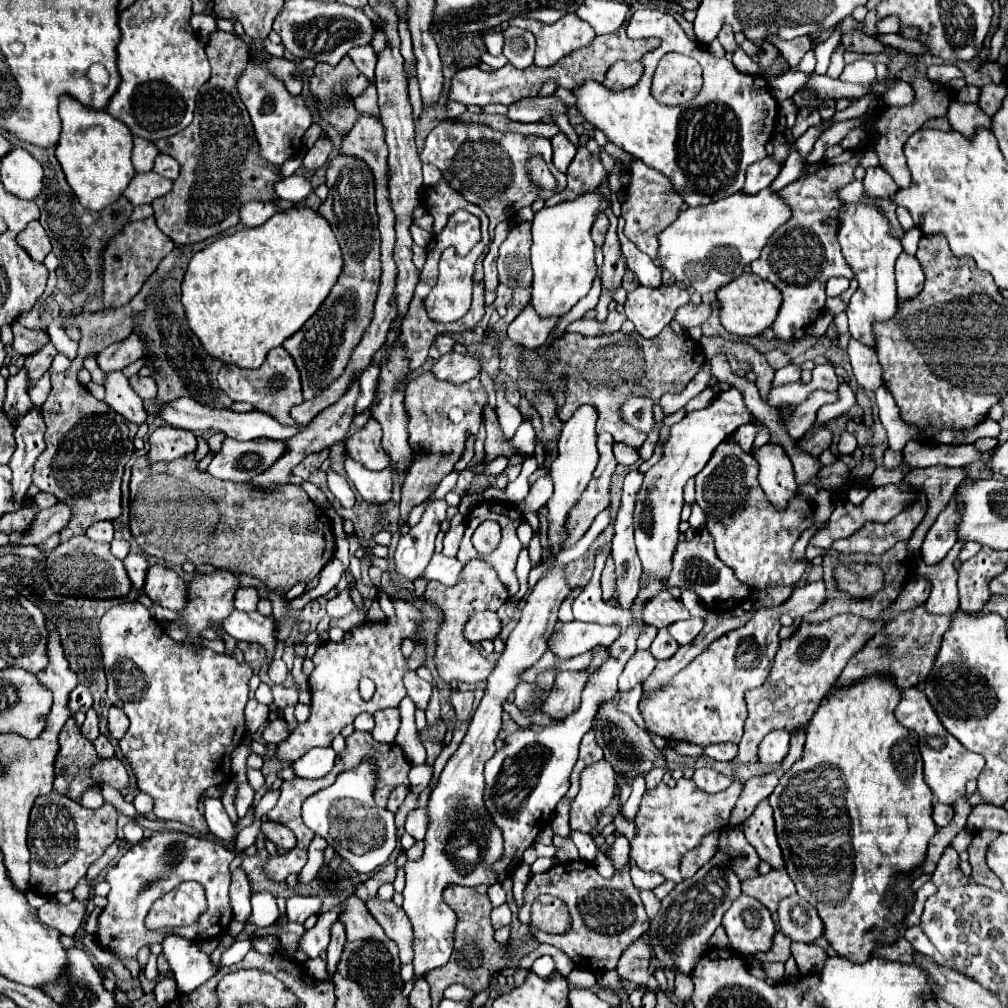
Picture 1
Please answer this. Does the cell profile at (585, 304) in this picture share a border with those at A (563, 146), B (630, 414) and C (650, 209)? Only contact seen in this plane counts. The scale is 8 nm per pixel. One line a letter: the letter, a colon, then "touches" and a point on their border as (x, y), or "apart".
A: apart
B: apart
C: apart

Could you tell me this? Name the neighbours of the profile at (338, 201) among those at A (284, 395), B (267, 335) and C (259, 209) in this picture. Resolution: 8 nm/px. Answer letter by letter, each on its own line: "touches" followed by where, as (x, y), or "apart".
A: touches (296, 368)
B: touches (332, 285)
C: apart

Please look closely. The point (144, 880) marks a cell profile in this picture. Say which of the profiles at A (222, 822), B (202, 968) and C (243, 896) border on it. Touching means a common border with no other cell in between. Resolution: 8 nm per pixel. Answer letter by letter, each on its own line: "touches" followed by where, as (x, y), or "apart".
A: touches (225, 843)
B: touches (185, 937)
C: touches (229, 896)

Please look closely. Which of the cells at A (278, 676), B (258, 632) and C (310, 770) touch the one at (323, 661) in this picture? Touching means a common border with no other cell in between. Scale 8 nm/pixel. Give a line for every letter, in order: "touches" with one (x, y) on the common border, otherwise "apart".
A: apart
B: apart
C: touches (308, 751)

